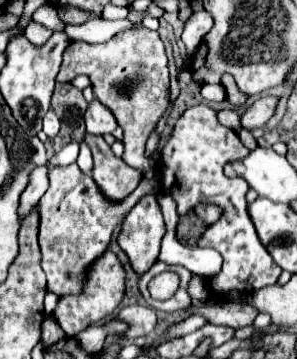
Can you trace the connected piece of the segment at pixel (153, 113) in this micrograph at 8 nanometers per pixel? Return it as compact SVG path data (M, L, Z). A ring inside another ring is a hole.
M130 28L118 32L104 44L70 42L64 50L62 66L56 76L58 82L70 82L76 74L86 74L94 86L94 96L112 110L118 126L124 130L124 156L132 168L140 172L150 170L150 160L145 155L148 136L156 128L160 116L170 106L170 82L168 82L168 60L164 44L158 32L146 28Z

